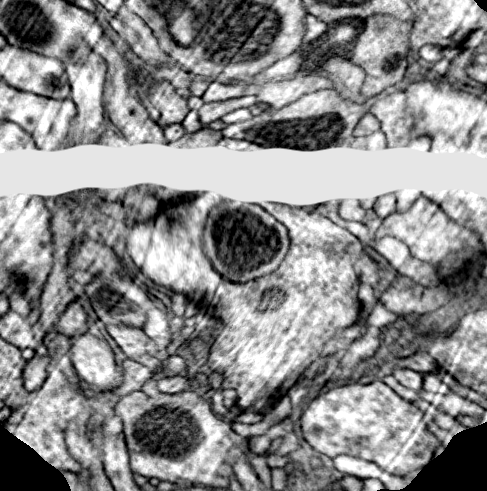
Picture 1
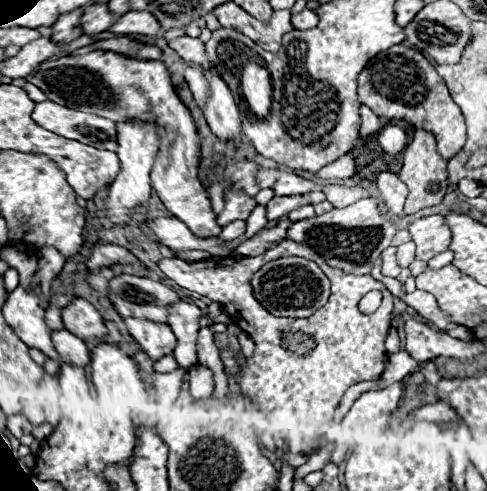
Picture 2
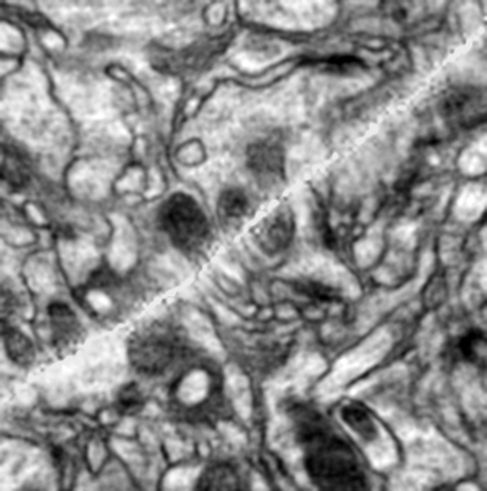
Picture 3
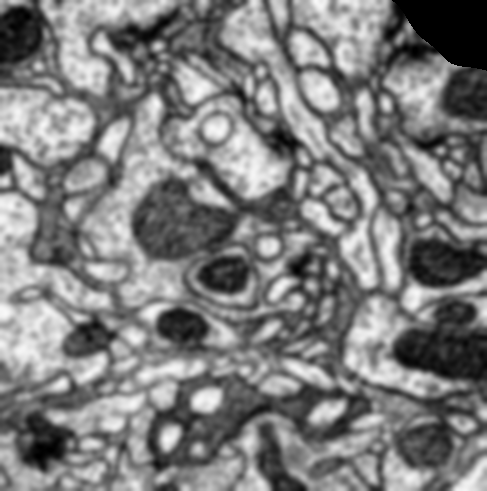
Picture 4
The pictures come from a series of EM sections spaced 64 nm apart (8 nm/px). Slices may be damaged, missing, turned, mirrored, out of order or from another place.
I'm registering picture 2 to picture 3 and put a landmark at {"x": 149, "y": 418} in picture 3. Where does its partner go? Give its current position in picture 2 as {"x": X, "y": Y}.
{"x": 270, "y": 35}

